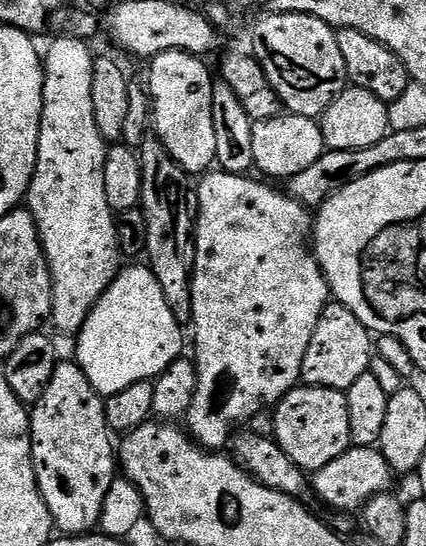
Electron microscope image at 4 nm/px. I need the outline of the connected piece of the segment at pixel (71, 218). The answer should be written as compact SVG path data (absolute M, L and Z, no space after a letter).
M72 38L76 39L54 40L52 48L46 51L46 58L44 59L44 108L42 109L42 121L40 122L38 157L36 158L36 172L32 178L32 183L28 187L26 207L27 210L32 212L32 216L36 222L36 228L40 230L40 244L44 247L44 256L48 258L48 270L52 272L51 322L56 322L64 331L76 333L84 326L84 322L88 320L88 315L92 312L92 306L100 300L102 293L106 293L106 289L116 277L116 272L121 266L120 243L122 244L122 239L118 234L118 227L116 231L116 218L118 218L118 215L108 199L108 190L106 189L106 181L104 180L104 166L106 165L109 144L106 142L104 134L98 129L98 121L94 113L94 93L92 92L92 86L94 85L94 77L92 76L94 54L92 55L91 49L84 44L87 42L85 42L83 38Z

